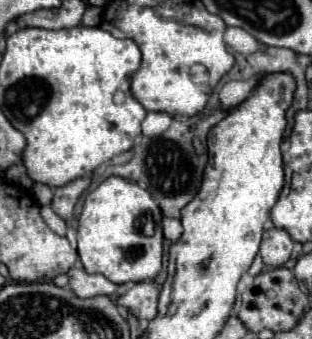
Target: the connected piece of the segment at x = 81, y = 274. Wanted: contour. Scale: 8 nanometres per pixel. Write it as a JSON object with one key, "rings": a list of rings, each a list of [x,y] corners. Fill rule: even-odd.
{"rings":[[[71,268],[67,272],[69,286],[79,298],[93,298],[93,296],[111,296],[117,292],[117,284],[109,282],[101,274],[87,274],[83,268]]]}

